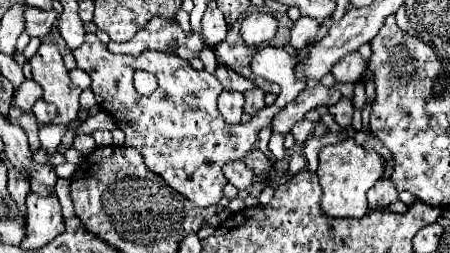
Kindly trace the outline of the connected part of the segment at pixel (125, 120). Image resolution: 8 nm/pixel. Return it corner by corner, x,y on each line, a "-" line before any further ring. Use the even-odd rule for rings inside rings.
86,35
82,47
72,55
78,69
92,77
92,93
100,109
104,109
118,129
124,131
124,147
138,149
146,167
192,203
200,207
218,205
222,189
228,183
222,165
230,159
244,157
254,147
256,135
266,127
266,121
256,113
248,123
224,123
216,109
216,99
223,90
218,79
206,71
192,69
188,61
174,55
170,57
158,51
144,51
138,57
114,55
96,35
-
138,69
154,73
158,79
158,89
150,97
144,97
134,89
132,75

